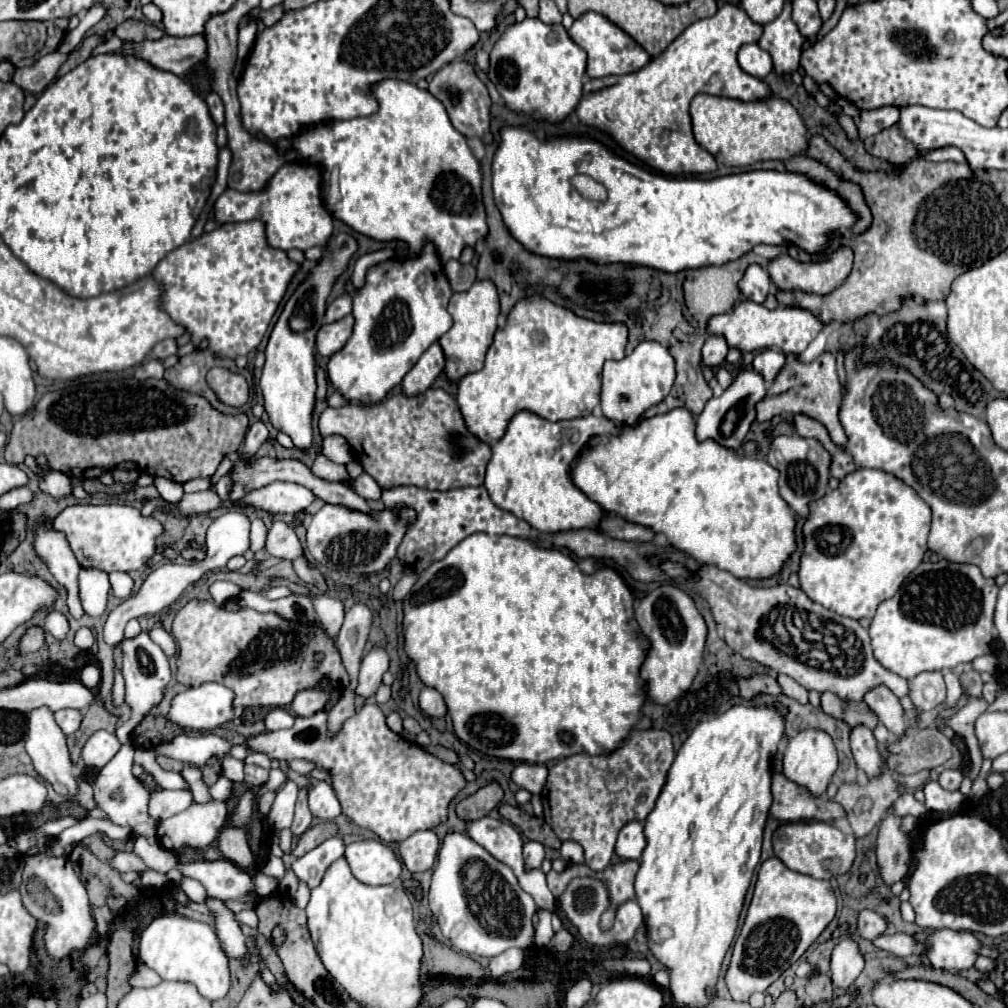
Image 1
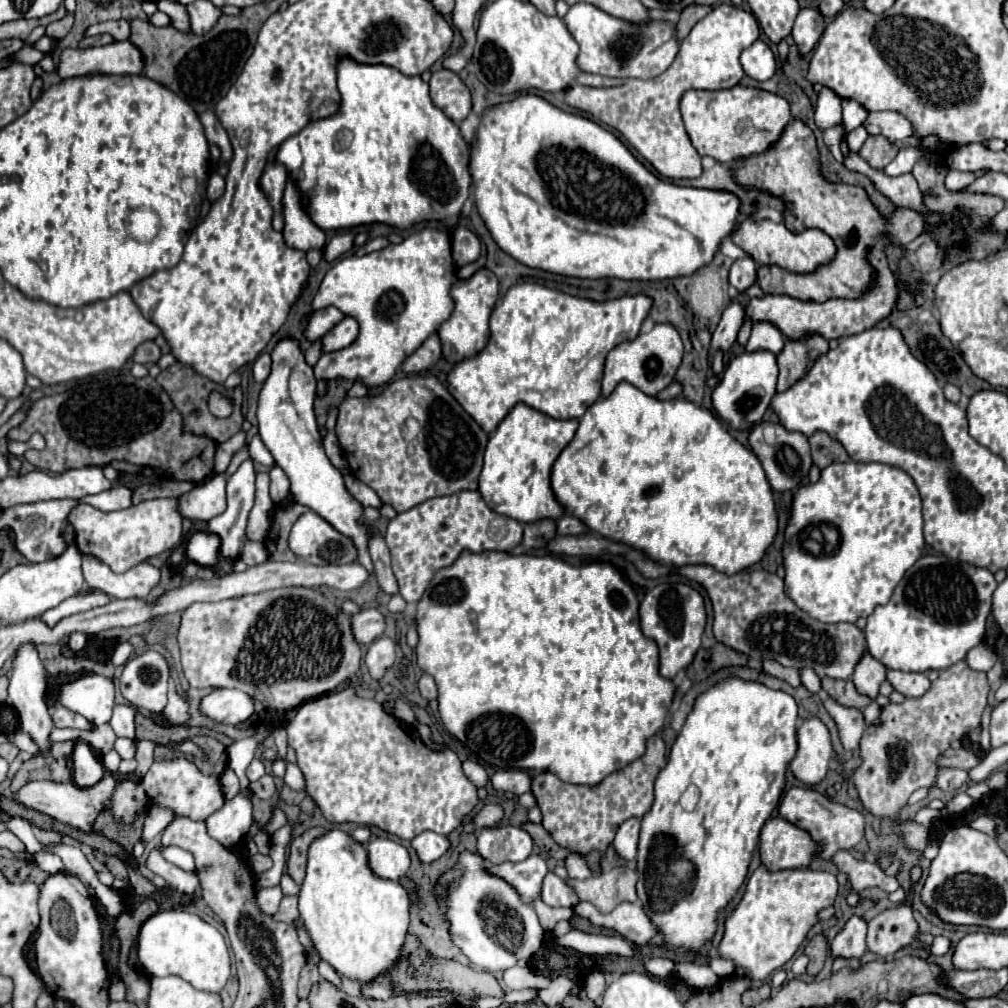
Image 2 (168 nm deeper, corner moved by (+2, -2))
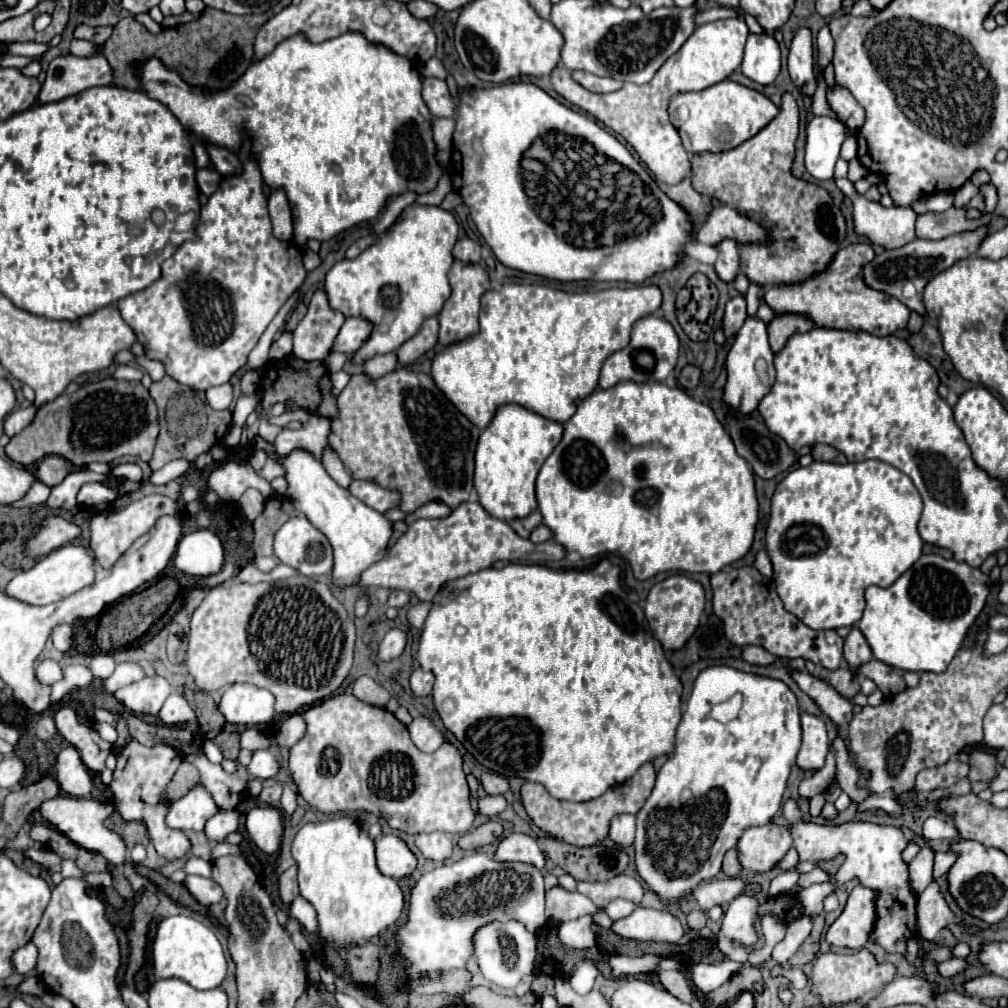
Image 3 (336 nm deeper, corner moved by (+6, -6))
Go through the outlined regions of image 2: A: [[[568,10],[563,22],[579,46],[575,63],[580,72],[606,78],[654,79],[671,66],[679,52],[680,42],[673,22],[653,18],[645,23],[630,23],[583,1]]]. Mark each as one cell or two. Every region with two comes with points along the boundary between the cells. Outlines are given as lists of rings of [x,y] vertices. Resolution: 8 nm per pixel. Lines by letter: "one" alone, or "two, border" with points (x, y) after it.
A: one

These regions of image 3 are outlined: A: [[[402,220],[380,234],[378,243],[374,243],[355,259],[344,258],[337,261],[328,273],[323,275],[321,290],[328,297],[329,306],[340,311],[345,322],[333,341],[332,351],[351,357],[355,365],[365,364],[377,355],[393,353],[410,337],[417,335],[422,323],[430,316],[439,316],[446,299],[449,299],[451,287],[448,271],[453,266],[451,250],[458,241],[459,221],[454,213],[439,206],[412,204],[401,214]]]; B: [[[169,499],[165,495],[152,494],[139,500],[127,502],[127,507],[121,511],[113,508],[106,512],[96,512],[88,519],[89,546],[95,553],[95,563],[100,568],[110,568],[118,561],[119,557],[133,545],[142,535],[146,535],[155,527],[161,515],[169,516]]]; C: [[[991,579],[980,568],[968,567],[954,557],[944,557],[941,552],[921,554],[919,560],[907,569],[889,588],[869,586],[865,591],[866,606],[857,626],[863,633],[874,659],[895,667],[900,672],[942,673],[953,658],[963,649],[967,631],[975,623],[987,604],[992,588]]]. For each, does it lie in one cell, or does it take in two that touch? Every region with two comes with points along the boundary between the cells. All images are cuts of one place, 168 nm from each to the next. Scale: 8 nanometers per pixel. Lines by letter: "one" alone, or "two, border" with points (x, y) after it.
A: two, border (345, 318), (348, 316), (360, 316), (371, 324), (368, 337), (352, 354)
B: one
C: one

